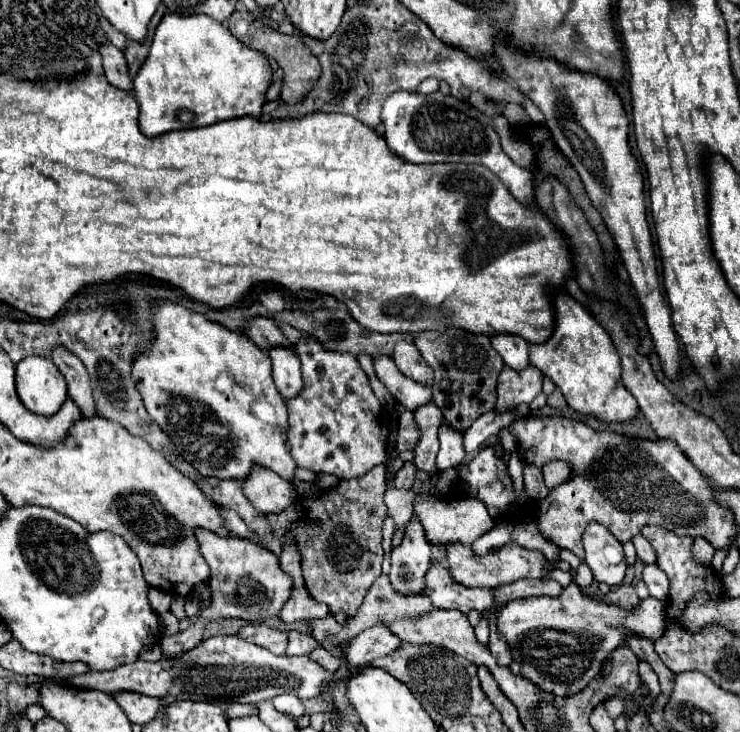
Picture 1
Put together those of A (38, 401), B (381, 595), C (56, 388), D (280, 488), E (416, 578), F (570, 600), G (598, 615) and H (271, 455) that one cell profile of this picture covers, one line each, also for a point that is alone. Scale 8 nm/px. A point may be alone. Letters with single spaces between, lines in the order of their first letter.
A C
B
D
E
F G
H

